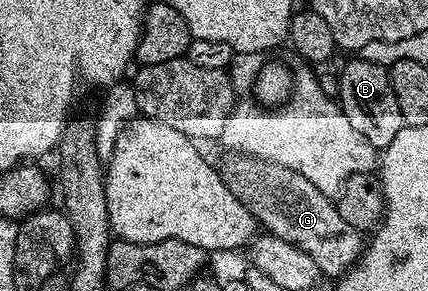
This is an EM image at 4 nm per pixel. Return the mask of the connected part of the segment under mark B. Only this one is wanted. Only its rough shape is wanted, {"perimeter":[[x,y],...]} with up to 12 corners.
{"perimeter":[[375,61],[338,70],[339,108],[382,151],[404,129],[391,74]]}

